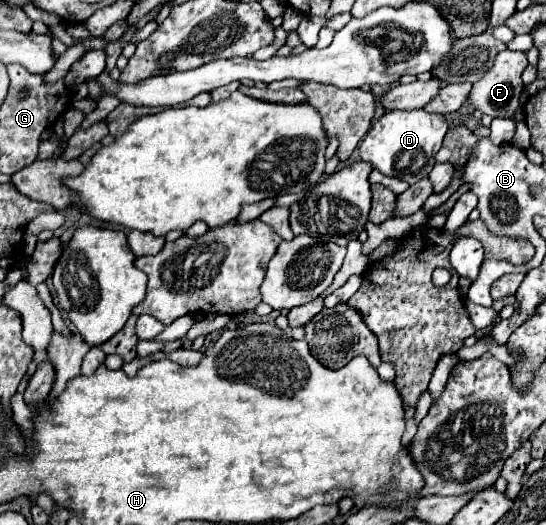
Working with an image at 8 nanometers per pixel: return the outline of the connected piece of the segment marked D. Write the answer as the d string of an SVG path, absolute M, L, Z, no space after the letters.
M426 110L386 112L378 122L370 126L368 134L360 142L360 158L386 176L394 176L408 184L416 184L418 180L426 178L434 168L434 156L438 154L446 132L448 122L444 114L430 114Z

